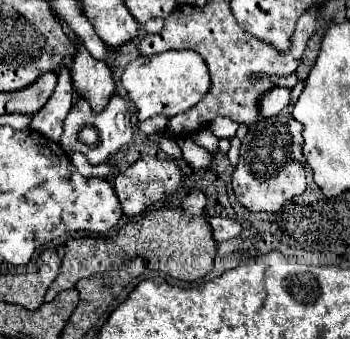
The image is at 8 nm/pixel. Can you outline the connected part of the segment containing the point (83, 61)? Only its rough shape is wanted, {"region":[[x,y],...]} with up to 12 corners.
{"region":[[73,42],[73,88],[93,110],[115,92],[105,62]]}

